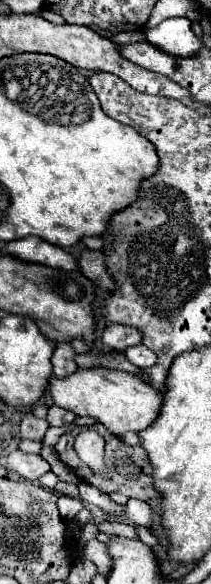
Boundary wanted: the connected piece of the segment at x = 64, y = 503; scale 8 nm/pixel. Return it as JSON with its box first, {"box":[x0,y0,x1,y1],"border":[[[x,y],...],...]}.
{"box":[58,495,82,521],"border":[[[60,495],[60,499],[58,499],[58,509],[60,509],[62,519],[70,521],[70,519],[82,509],[82,501],[80,501],[80,499],[74,499],[74,497]]]}

